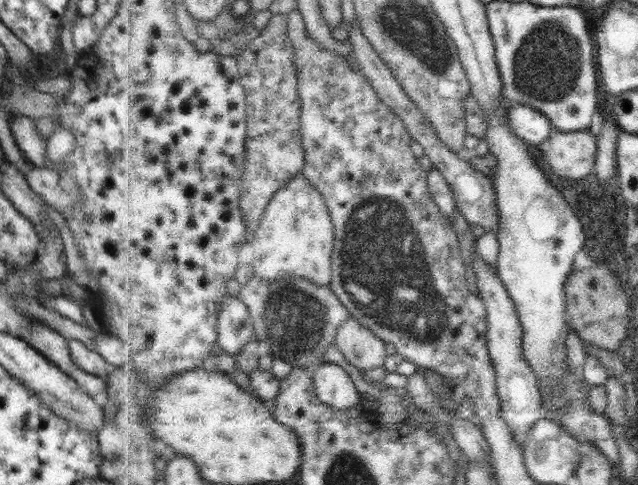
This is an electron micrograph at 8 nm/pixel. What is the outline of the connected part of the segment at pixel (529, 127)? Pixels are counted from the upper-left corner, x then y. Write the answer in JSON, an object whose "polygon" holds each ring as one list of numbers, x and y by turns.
{"polygon":[[515,104,510,108,510,118,511,129,529,144,545,143,553,135,554,121,536,107]]}

